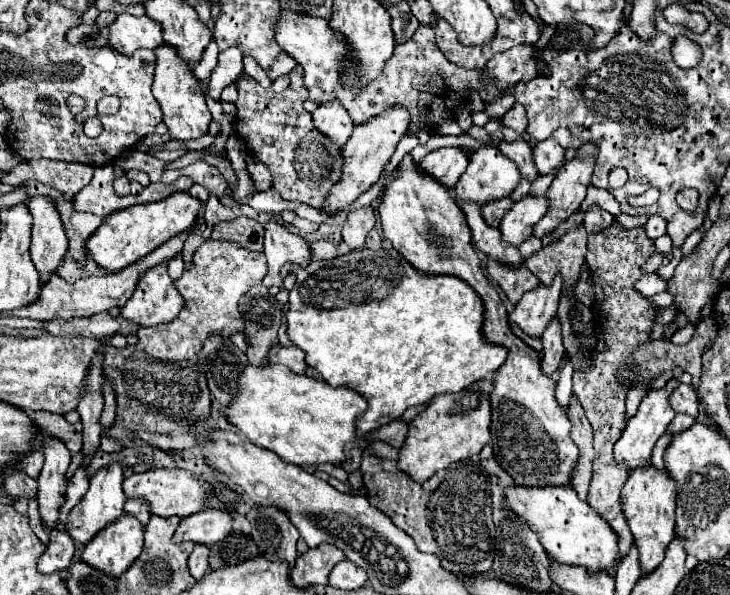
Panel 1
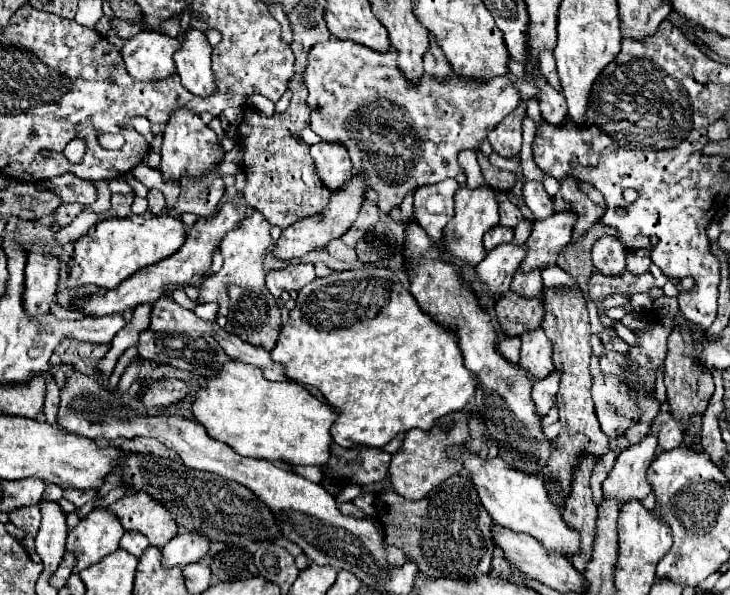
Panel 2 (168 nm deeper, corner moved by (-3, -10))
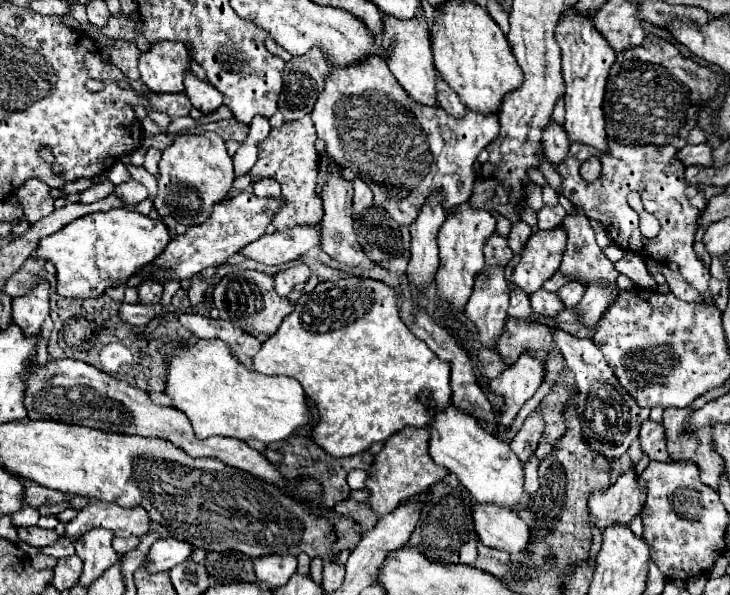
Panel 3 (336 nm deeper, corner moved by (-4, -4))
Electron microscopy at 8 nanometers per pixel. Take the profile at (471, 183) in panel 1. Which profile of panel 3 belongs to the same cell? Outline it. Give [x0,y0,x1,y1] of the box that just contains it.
[436,202,496,310]

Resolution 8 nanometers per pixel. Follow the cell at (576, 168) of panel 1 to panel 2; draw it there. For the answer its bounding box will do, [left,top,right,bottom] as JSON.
[521,212,575,272]

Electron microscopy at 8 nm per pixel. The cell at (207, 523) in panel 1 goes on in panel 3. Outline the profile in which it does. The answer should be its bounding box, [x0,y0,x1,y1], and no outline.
[146,538,192,572]

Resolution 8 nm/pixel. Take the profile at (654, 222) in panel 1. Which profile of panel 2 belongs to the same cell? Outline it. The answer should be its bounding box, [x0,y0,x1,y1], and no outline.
[627,250,651,276]

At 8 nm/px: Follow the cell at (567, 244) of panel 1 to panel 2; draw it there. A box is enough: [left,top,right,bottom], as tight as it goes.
[543,288,609,506]

